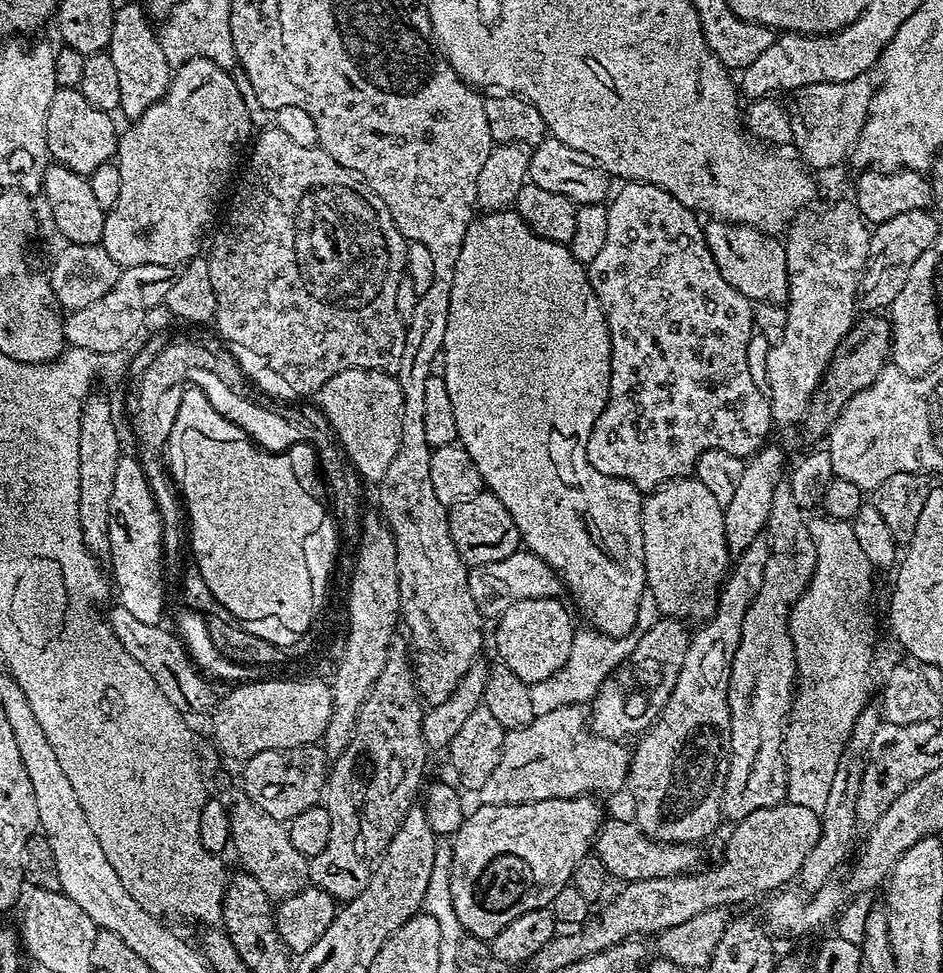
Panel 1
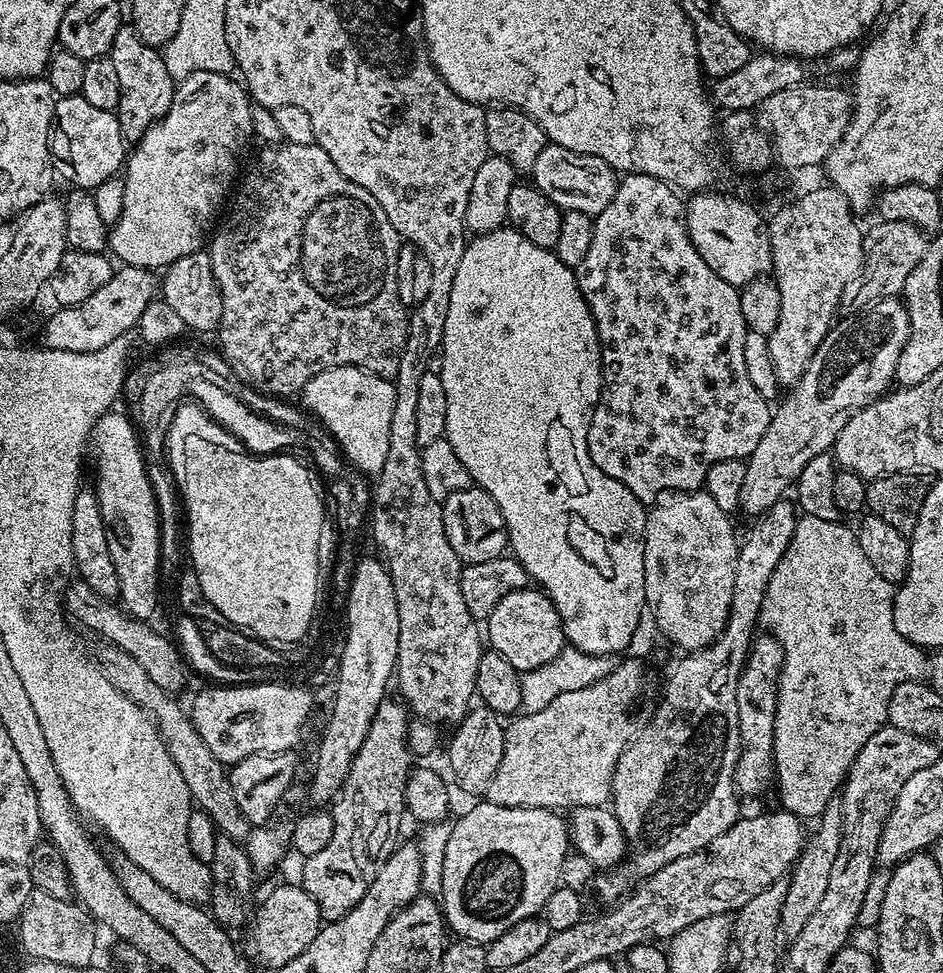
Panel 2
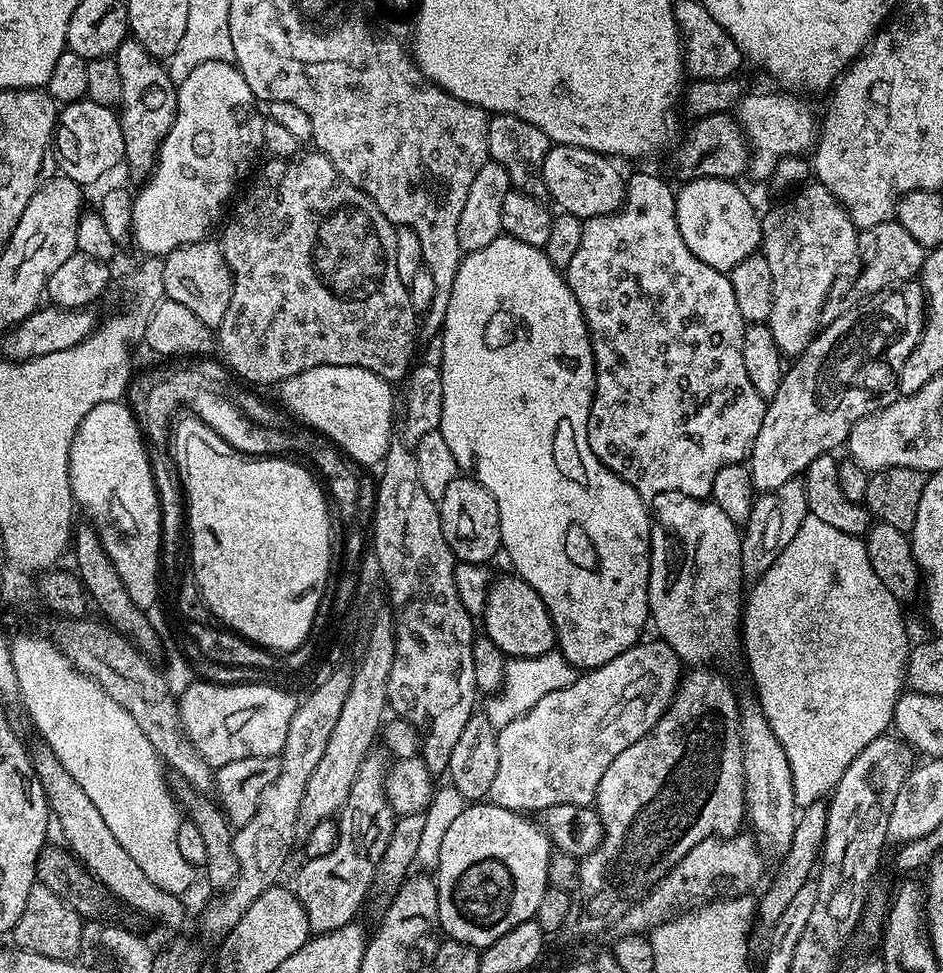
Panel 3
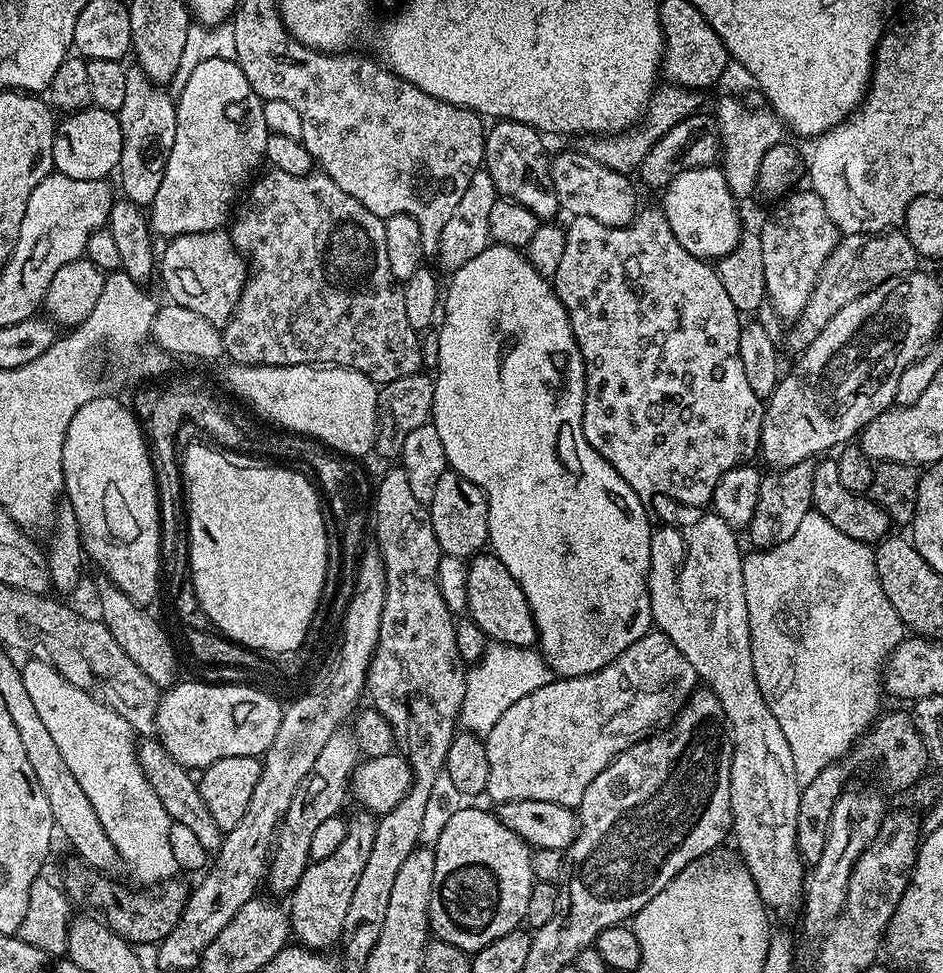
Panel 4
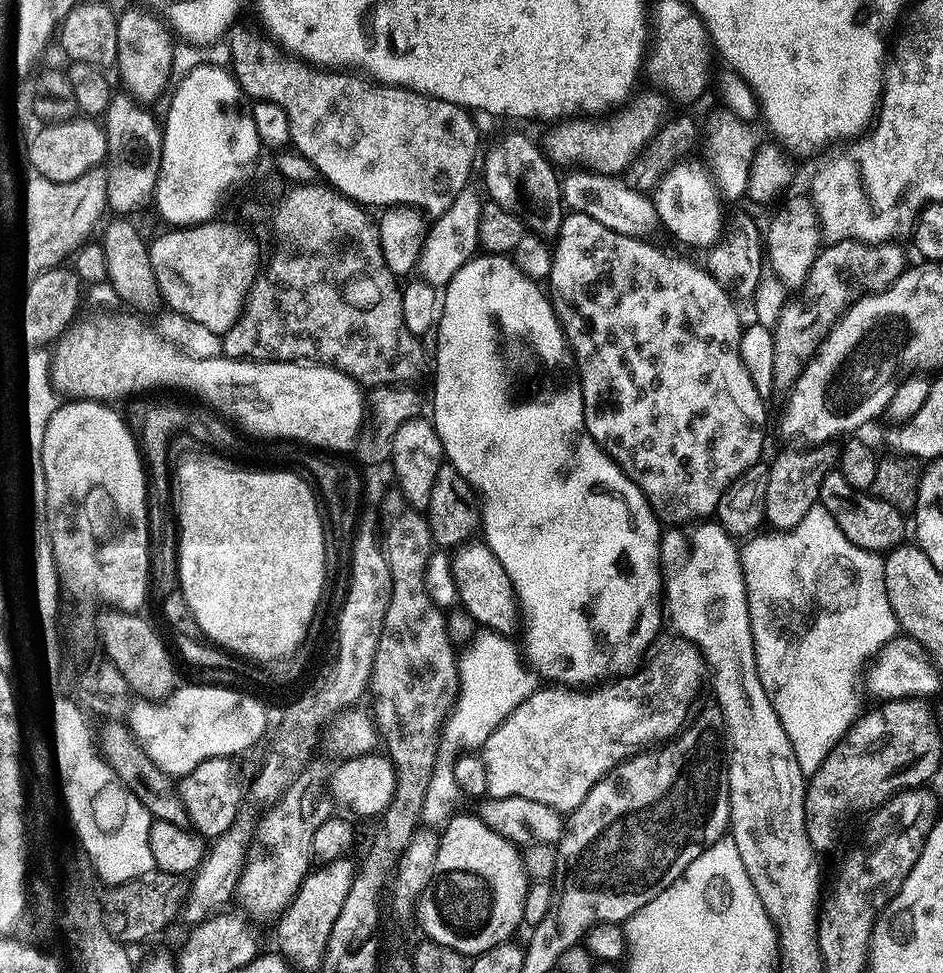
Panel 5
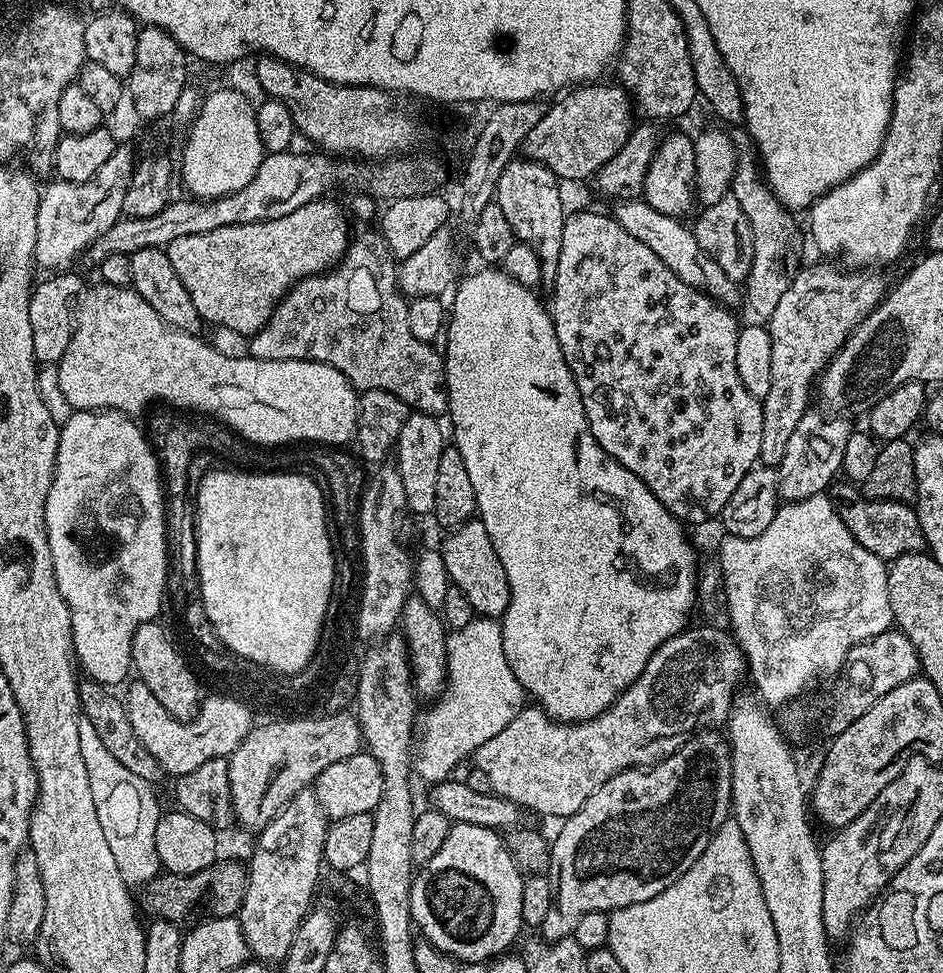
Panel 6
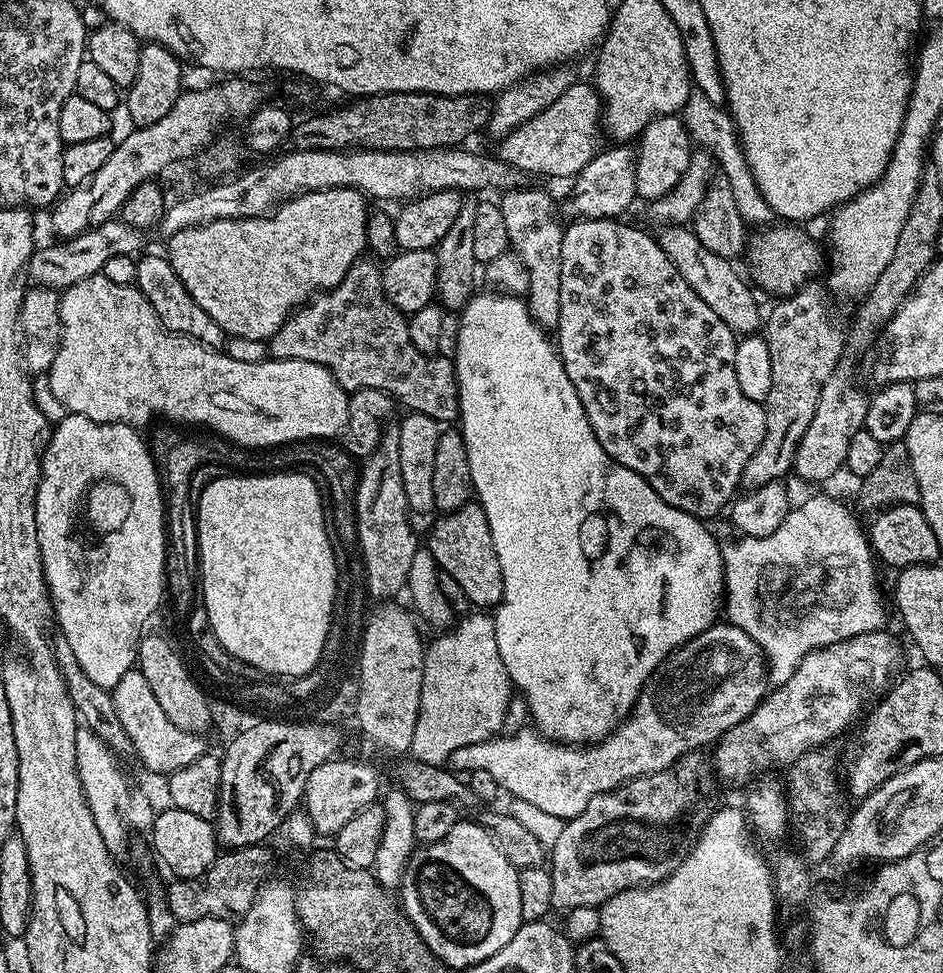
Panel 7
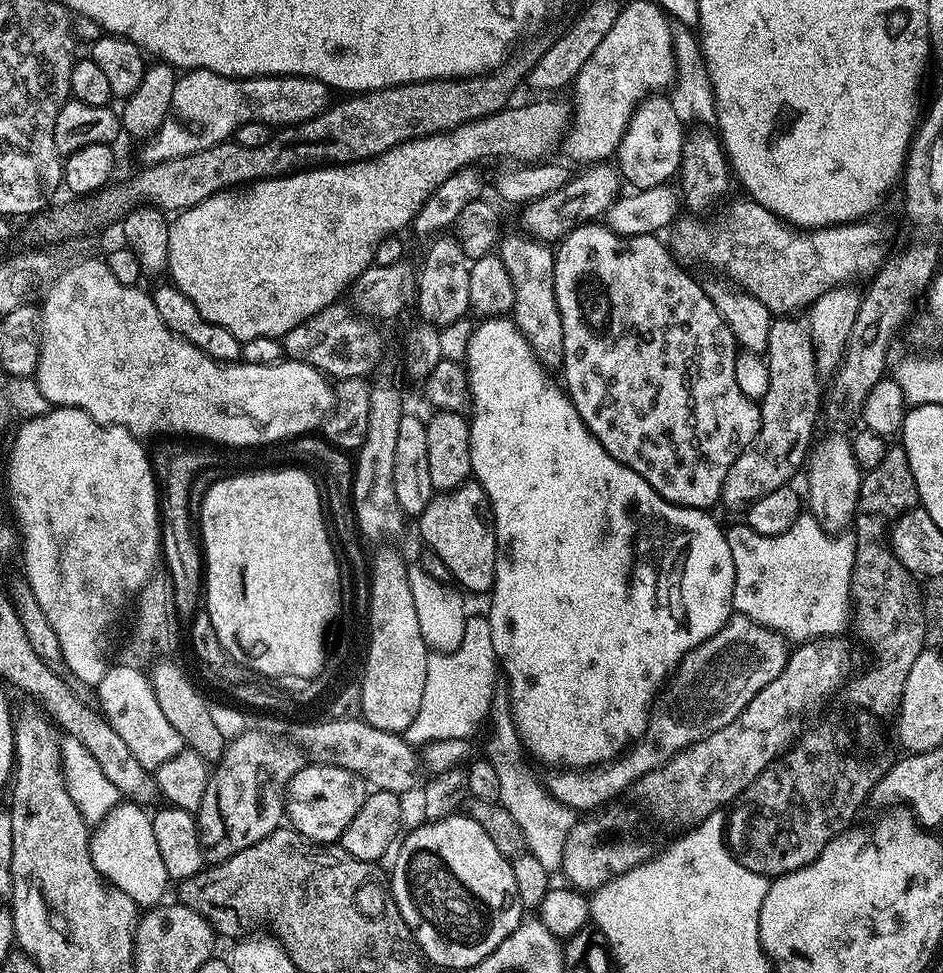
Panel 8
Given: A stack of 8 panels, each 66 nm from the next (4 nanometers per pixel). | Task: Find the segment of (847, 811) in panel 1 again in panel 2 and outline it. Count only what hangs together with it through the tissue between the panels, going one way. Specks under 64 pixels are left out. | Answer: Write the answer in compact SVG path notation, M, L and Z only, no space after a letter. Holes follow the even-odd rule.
M832 799L824 813L818 817L816 833L809 835L804 841L804 848L793 865L790 875L787 877L788 889L786 890L786 902L782 902L782 914L780 915L780 936L785 941L798 938L802 926L806 926L807 920L812 917L814 910L818 910L818 902L826 894L826 886L830 886L830 870L834 867L834 858L838 856L838 850L842 846L842 826L844 815L840 809L839 799Z

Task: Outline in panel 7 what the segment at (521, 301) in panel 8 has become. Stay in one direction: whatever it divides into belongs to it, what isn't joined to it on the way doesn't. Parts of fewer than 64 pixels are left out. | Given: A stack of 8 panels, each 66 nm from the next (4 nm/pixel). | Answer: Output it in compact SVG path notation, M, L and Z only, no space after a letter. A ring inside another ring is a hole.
M521 186L512 188L499 197L502 218L506 218L508 246L526 266L528 313L545 330L555 330L562 302L562 238L564 228L556 221L552 196L540 188Z

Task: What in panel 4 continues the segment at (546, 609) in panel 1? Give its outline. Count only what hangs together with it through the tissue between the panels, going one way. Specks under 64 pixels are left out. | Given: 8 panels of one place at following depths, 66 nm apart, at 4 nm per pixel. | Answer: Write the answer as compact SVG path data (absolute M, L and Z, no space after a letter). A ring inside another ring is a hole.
M477 554L471 557L466 564L464 590L467 596L467 615L485 633L489 641L498 644L509 644L515 648L532 648L537 643L538 633L532 611L526 602L526 594L522 594L522 586L518 586L514 574L510 574L510 570L506 570L506 566L502 566L502 562L495 554L484 555Z

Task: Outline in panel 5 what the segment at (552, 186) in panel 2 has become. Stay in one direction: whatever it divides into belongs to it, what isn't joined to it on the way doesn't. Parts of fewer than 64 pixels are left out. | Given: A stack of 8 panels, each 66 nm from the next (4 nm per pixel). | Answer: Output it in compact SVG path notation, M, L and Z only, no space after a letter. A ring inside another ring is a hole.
M572 170L563 177L562 195L565 205L571 211L586 214L594 218L594 222L602 222L602 226L618 234L642 240L652 238L656 231L661 231L658 210L654 210L651 195L634 190L628 185L627 179L620 176L603 176L587 170Z

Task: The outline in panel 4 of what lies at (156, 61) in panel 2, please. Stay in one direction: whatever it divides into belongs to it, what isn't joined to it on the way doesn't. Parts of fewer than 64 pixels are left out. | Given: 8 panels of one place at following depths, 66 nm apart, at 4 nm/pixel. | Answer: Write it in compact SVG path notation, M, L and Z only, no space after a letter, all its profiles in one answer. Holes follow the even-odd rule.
M138 70L128 72L126 94L118 110L122 130L122 154L120 155L120 188L123 199L139 206L150 206L162 185L167 166L169 143L176 126L177 101L171 91L145 79Z

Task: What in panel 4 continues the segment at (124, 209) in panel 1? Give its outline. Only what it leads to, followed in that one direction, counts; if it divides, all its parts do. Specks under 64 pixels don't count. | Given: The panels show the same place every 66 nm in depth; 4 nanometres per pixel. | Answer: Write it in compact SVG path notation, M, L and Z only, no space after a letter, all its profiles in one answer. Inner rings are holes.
M207 59L199 63L191 71L176 101L176 126L169 143L167 166L164 168L162 185L158 186L158 194L150 205L151 231L163 238L217 231L223 227L228 220L229 201L255 172L270 141L270 133L262 117L263 101L233 60Z

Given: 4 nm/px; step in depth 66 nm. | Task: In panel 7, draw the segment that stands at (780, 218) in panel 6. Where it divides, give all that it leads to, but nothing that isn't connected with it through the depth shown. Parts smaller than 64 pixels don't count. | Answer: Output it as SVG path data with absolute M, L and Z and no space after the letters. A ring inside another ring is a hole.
M693 91L688 96L687 102L682 107L680 117L684 123L684 128L687 129L688 134L690 137L692 137L693 141L699 147L705 148L714 157L719 173L721 170L726 180L724 181L725 187L730 192L732 201L734 201L744 222L750 226L752 226L752 224L760 224L756 226L764 226L771 223L774 218L772 207L768 202L766 202L764 197L762 197L761 191L758 190L758 186L754 182L753 172L749 170L748 163L745 160L744 150L740 145L739 136L736 132L736 124L733 122L731 116L727 112L727 109L724 109L721 105L716 105L710 102L710 100L700 92Z

